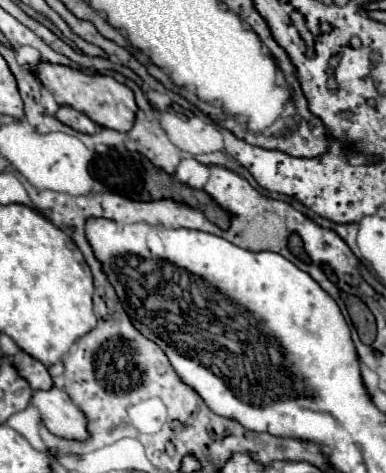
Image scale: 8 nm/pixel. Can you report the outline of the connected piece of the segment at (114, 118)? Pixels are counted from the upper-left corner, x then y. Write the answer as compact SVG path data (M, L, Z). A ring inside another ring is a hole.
M40 61L36 65L36 75L40 79L40 83L54 93L56 101L60 105L70 105L80 113L86 113L96 125L120 131L120 133L128 133L134 125L136 119L136 101L134 101L134 93L118 83L116 79L108 77L108 75L88 75L80 69L72 69L66 65L52 65L48 61Z

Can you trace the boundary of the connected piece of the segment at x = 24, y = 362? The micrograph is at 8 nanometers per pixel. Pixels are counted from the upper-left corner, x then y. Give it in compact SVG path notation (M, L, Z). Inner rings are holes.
M18 353L14 357L10 357L10 361L18 367L20 375L32 385L32 389L52 389L54 387L54 379L48 373L48 367L40 361L36 361L34 357L30 357L28 353Z

